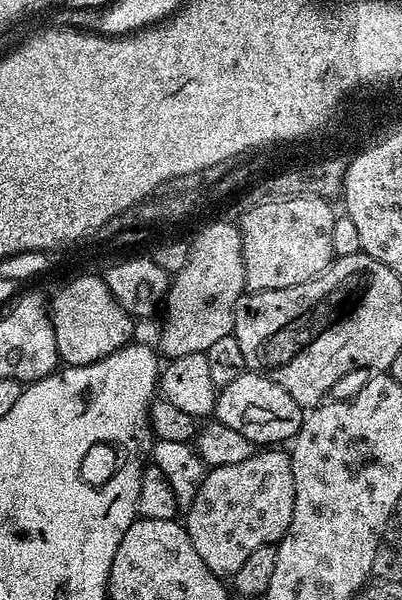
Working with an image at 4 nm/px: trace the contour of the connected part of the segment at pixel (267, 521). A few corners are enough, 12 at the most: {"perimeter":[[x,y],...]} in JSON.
{"perimeter":[[290,455],[207,469],[184,514],[216,577],[292,524]]}

